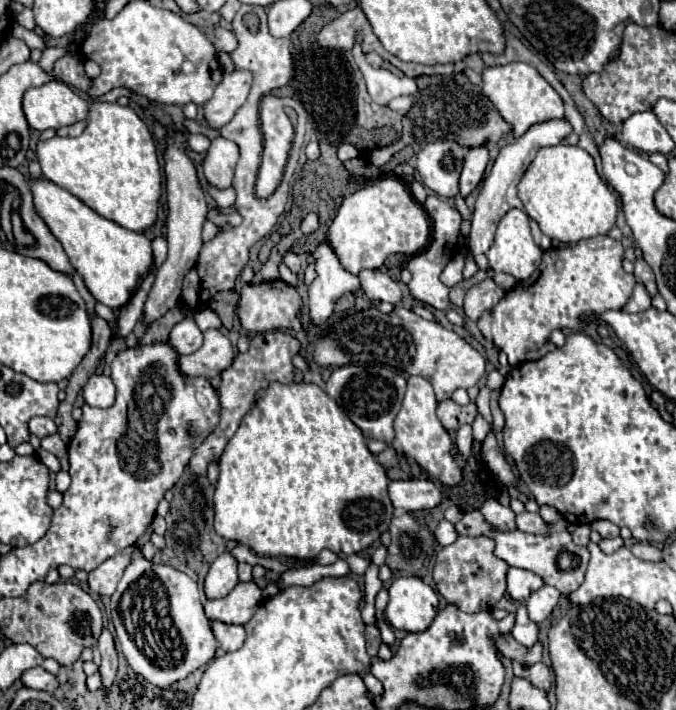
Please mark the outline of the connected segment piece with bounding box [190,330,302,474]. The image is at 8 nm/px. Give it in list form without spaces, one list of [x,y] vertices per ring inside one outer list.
[[[270,330],[270,332],[262,332],[256,334],[250,342],[248,352],[238,354],[234,364],[226,370],[222,370],[220,374],[220,382],[218,382],[218,396],[220,396],[220,424],[216,426],[216,430],[204,440],[204,444],[194,452],[194,458],[190,460],[190,470],[194,470],[194,474],[206,474],[208,466],[212,462],[220,462],[220,456],[224,454],[226,442],[234,436],[234,432],[238,430],[242,418],[246,416],[246,412],[254,406],[256,402],[256,392],[260,388],[266,388],[270,382],[280,382],[280,384],[292,384],[294,382],[294,364],[292,358],[300,352],[302,342],[298,338],[294,338],[290,332],[286,330]]]

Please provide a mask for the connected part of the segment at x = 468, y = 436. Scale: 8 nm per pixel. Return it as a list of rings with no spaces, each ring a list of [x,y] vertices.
[[[464,424],[460,426],[458,434],[456,434],[456,444],[458,444],[458,450],[462,454],[470,454],[470,446],[472,446],[472,426],[470,424]]]

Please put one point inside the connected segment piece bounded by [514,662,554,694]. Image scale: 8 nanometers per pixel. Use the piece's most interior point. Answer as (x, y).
(540, 675)

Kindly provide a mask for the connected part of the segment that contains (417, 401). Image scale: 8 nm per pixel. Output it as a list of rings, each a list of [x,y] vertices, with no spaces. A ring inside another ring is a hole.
[[[410,376],[406,396],[402,400],[402,408],[394,420],[396,438],[392,446],[396,452],[412,456],[420,464],[420,468],[424,468],[432,478],[438,478],[442,484],[456,486],[462,480],[462,472],[450,454],[452,440],[450,440],[450,434],[440,424],[440,420],[436,418],[436,406],[438,406],[438,400],[434,396],[432,384],[422,376]]]

